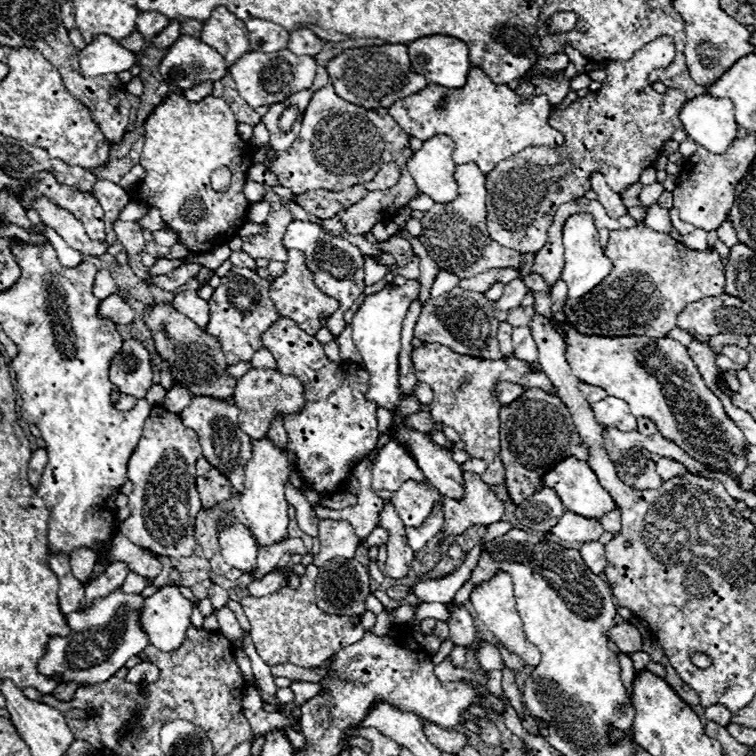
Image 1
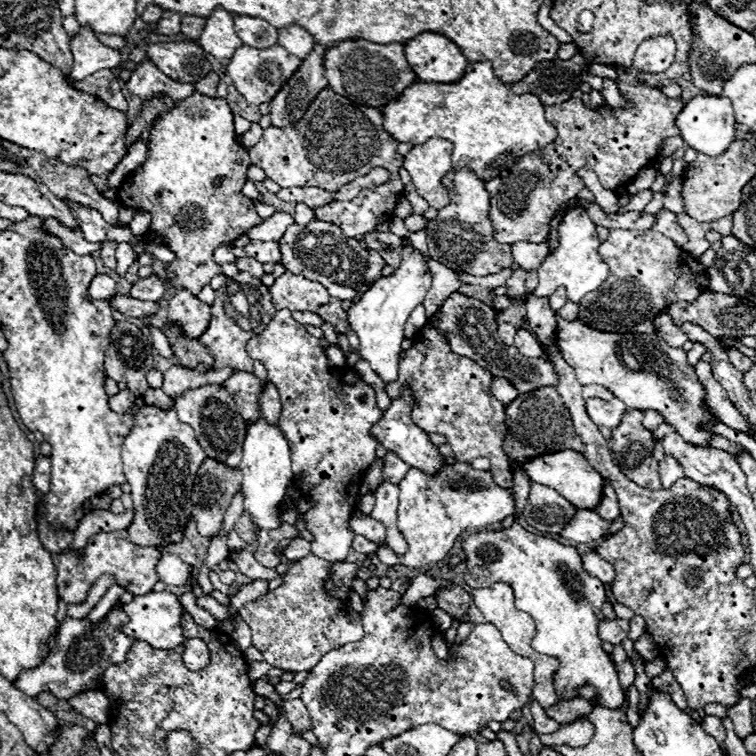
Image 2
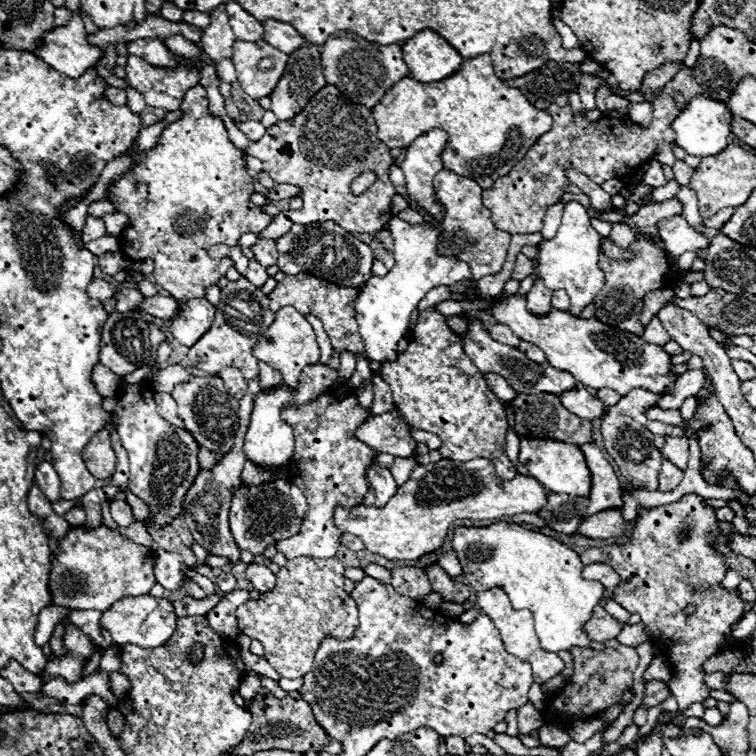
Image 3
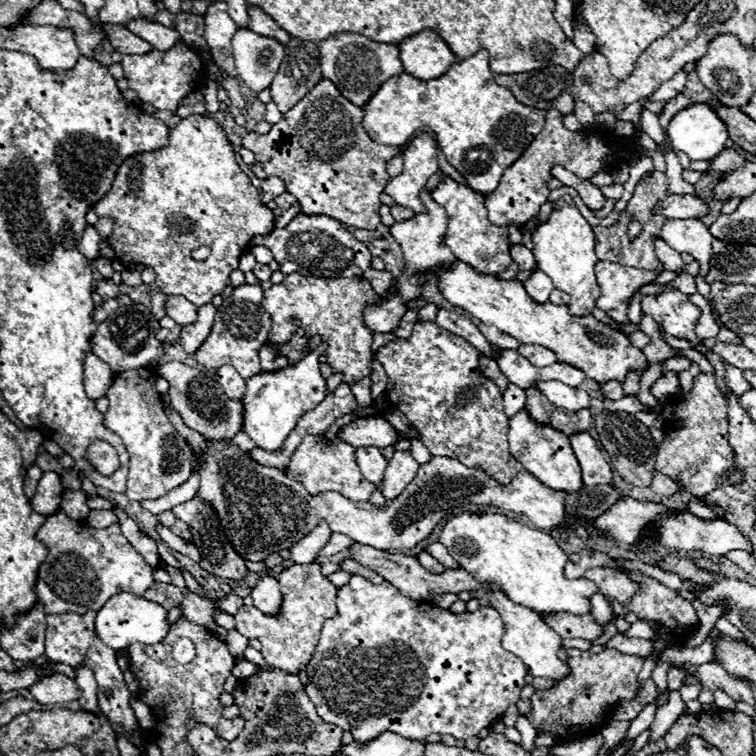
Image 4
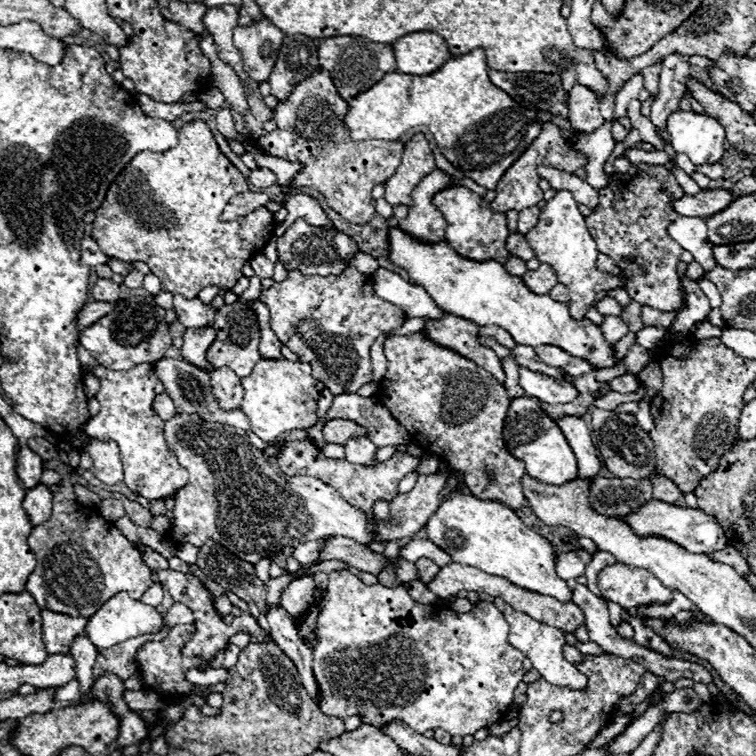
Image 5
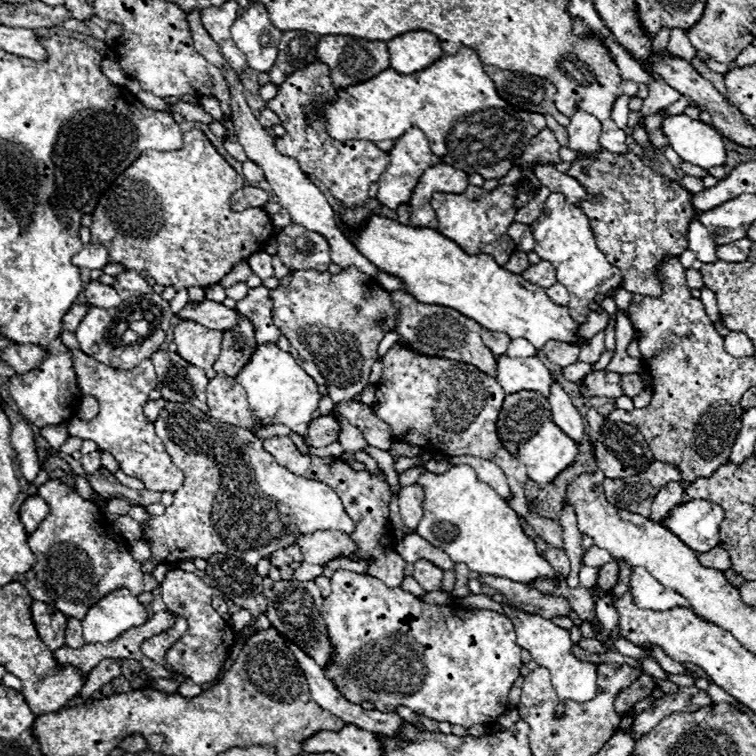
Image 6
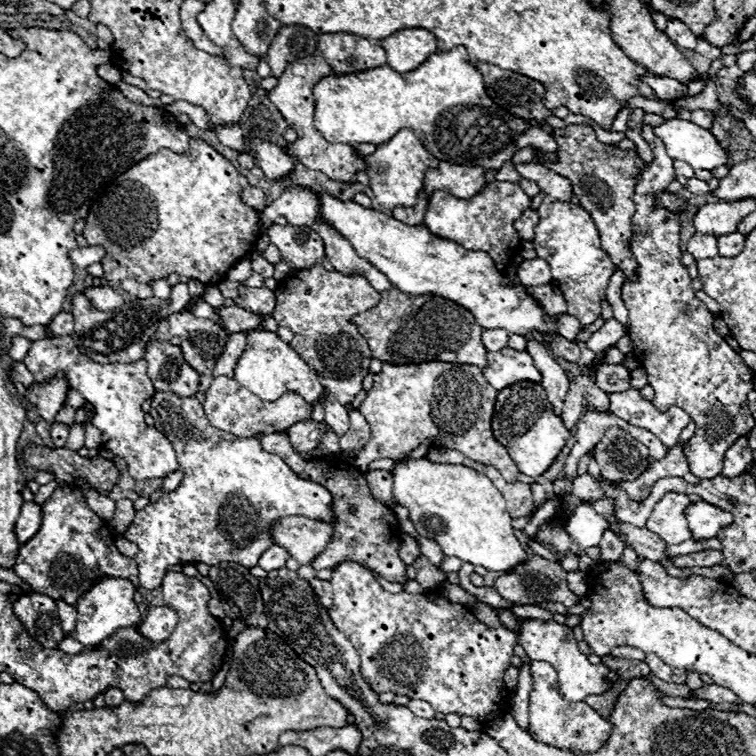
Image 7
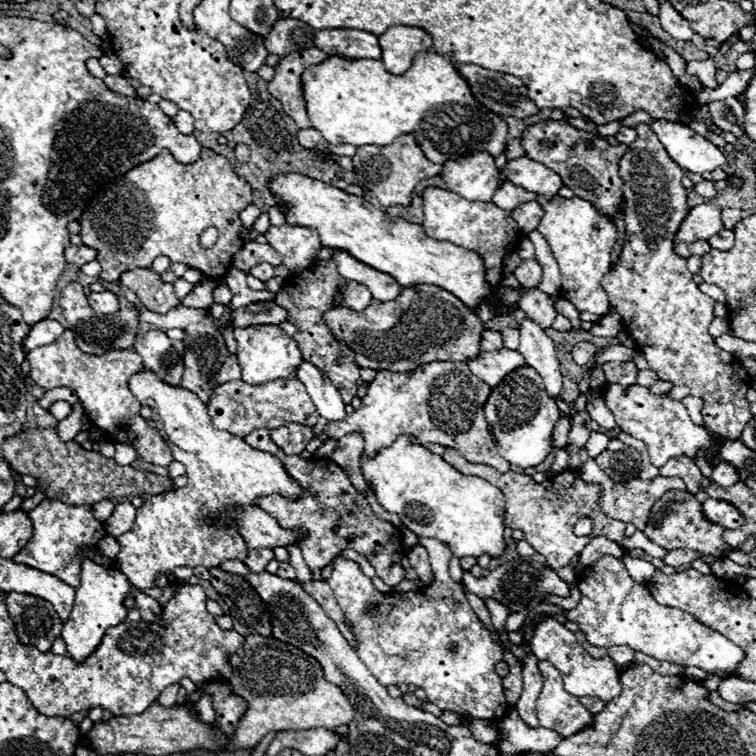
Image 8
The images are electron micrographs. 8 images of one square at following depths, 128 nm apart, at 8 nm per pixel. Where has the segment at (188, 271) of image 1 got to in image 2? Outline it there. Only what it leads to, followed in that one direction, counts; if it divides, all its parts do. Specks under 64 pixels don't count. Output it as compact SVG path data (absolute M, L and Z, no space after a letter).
M150 274L148 278L138 278L134 282L134 286L132 286L132 298L156 302L158 298L162 298L164 288L166 288L164 278L156 276L156 274Z

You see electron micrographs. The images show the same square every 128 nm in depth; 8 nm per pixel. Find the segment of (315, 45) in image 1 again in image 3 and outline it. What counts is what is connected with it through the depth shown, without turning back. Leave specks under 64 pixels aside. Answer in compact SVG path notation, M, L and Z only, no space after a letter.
M266 20L266 22L264 22L264 30L266 30L264 40L266 40L270 46L274 46L274 48L278 48L280 52L286 52L286 54L296 52L298 48L302 48L304 44L308 44L308 42L296 32L296 28L292 28L290 24L284 24L284 22Z

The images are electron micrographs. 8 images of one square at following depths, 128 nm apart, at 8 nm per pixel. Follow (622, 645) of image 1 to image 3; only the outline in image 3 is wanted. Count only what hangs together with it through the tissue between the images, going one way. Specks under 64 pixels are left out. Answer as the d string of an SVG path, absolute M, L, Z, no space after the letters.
M596 606L596 610L592 612L592 618L584 626L588 638L594 640L594 642L612 640L622 632L622 628L624 628L624 624L620 620L612 618L602 606Z

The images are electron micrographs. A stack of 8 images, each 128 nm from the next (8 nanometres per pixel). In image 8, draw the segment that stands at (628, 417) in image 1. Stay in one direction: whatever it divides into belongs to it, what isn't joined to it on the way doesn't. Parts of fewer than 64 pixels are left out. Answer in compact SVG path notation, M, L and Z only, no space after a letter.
M500 348L500 352L480 352L476 360L466 362L468 368L486 384L496 386L508 372L514 372L520 366L526 366L526 360L520 352L512 352L508 348Z

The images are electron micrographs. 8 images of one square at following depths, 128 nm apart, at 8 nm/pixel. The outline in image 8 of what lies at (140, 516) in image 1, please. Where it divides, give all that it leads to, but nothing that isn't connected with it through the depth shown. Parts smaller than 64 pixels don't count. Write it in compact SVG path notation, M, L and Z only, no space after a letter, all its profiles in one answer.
M66 330L64 336L60 336L60 340L30 350L26 360L30 362L30 378L34 380L34 384L48 390L72 388L84 404L90 422L102 428L108 434L108 440L126 442L134 446L138 458L142 458L148 464L170 466L174 458L168 448L168 442L140 416L140 402L128 386L130 376L144 368L142 358L136 352L112 350L104 356L92 356L78 350L78 346L74 344L74 332Z

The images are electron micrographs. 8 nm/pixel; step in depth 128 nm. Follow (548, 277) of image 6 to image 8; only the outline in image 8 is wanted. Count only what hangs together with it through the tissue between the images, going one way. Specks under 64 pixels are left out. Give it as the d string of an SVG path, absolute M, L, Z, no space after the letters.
M532 258L532 260L522 260L520 266L514 270L514 278L522 286L538 286L542 280L542 266Z

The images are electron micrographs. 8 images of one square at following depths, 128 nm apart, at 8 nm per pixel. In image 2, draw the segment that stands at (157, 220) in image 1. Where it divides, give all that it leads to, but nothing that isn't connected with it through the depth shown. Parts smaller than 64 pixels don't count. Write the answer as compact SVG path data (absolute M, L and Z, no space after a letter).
M138 212L128 226L130 226L130 230L132 230L134 234L140 234L140 236L142 236L142 234L150 232L150 224L152 224L152 214L148 214L148 212Z

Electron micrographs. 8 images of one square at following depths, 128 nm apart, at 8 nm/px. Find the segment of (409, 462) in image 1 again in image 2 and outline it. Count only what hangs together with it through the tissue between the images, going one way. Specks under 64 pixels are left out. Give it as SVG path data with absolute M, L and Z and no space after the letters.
M386 452L384 460L384 468L382 468L382 482L390 482L390 484L400 484L400 480L406 476L406 472L410 470L410 466L396 456L394 452Z

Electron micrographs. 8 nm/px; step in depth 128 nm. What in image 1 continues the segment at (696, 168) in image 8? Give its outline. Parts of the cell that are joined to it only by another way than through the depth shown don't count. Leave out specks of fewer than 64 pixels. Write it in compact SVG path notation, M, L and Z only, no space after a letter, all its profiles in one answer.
M710 94L696 96L680 110L682 128L688 136L714 154L724 154L736 138L734 106L728 98L714 98Z

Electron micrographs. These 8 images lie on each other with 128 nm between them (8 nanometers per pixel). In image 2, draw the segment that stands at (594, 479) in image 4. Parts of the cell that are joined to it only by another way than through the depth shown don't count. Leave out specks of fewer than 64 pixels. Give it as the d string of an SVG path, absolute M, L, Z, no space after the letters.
M604 482L604 494L602 494L600 506L596 508L596 514L598 514L600 518L604 518L604 520L610 520L610 522L620 516L618 498L616 498L616 494L614 494L614 488L612 488L608 482Z

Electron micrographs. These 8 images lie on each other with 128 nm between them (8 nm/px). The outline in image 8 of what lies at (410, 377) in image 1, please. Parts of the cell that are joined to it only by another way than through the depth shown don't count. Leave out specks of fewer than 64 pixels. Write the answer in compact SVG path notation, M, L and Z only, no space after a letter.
M290 422L286 426L272 430L270 436L284 450L284 454L292 456L292 454L300 454L306 448L306 444L314 438L314 430L304 424Z

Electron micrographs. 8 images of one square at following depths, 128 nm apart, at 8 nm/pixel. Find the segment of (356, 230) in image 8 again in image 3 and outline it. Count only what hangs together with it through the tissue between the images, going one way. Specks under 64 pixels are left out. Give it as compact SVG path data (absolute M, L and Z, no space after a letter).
M506 294L500 296L492 314L500 324L510 326L520 340L528 340L544 350L550 366L570 372L576 382L588 388L614 388L620 396L626 396L634 388L644 388L652 394L666 396L676 386L678 374L670 372L672 356L662 346L648 344L640 336L632 336L632 332L608 328L596 318L574 318L556 308L552 308L546 316L532 316L526 310L524 298Z

